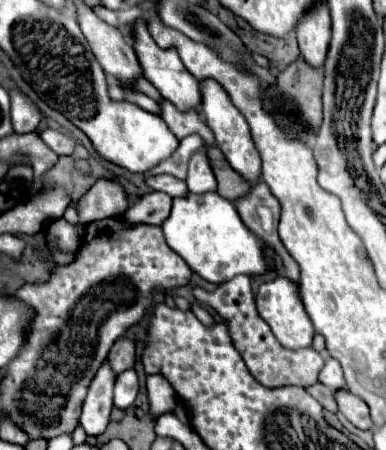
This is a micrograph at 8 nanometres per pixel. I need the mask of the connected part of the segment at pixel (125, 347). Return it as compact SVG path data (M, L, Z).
M120 337L108 353L108 361L116 371L116 375L130 369L134 365L134 359L136 359L136 345L132 339L126 337Z

